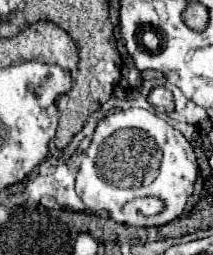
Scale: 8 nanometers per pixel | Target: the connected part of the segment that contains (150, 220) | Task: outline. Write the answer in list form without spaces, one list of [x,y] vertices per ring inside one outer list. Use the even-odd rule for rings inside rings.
[[[126,109],[126,111],[116,111],[98,123],[90,147],[86,149],[86,153],[82,153],[82,165],[76,177],[76,193],[84,201],[88,211],[104,209],[110,211],[112,219],[118,223],[136,225],[136,227],[154,227],[154,225],[166,225],[168,221],[182,215],[186,201],[192,195],[194,181],[196,181],[196,155],[192,145],[186,141],[186,137],[178,129],[168,125],[164,119],[158,119],[146,109]],[[144,195],[152,195],[164,201],[164,211],[150,217],[140,213],[134,217],[122,213],[128,201]]]

